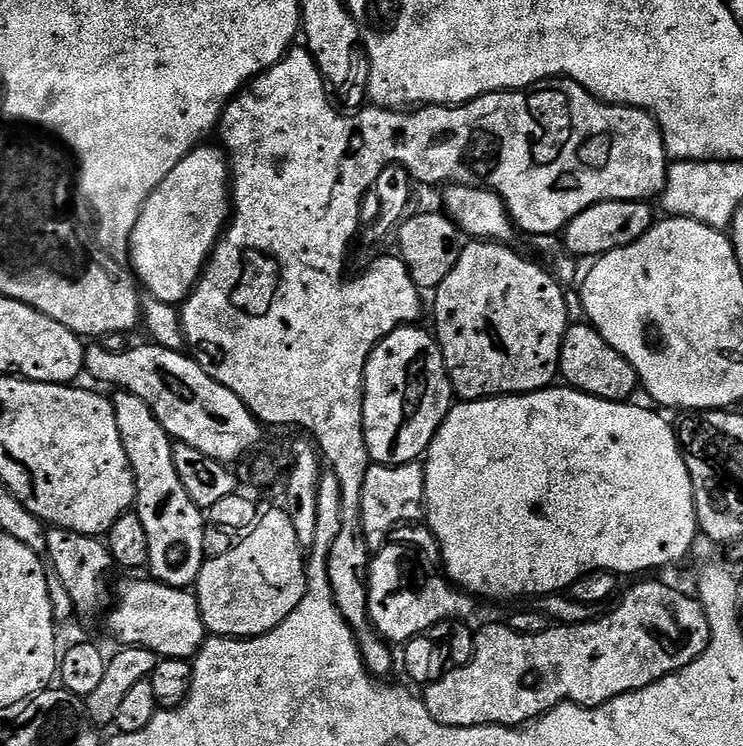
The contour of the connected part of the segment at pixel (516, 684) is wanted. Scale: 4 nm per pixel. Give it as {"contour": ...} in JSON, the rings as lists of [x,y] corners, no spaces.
{"contour":[[[644,578],[624,597],[620,605],[604,617],[593,618],[586,624],[549,626],[542,634],[527,636],[516,632],[507,623],[488,624],[476,632],[476,653],[469,664],[453,667],[444,673],[438,682],[423,689],[422,699],[430,718],[442,726],[451,728],[473,728],[483,724],[501,726],[523,726],[549,712],[559,704],[571,702],[586,708],[597,708],[627,692],[637,692],[678,670],[706,650],[712,637],[712,627],[695,595],[687,596],[668,584]]]}

